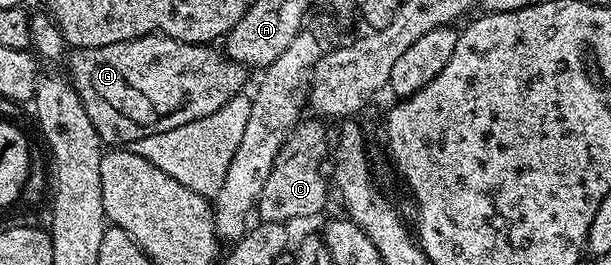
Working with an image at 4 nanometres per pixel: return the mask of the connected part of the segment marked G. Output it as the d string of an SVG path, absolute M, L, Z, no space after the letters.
M161 34L116 42L112 46L75 48L68 56L68 76L77 88L80 102L84 102L84 110L88 110L88 118L92 118L92 126L96 126L103 145L130 146L138 139L164 134L185 123L212 115L243 91L247 69L230 59L225 51L218 49L217 52L214 48L217 47L210 44L189 44Z

